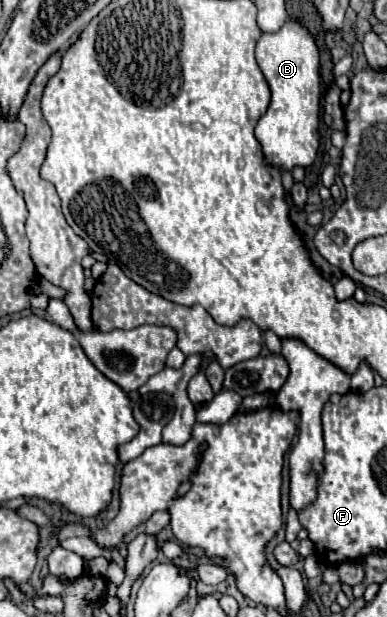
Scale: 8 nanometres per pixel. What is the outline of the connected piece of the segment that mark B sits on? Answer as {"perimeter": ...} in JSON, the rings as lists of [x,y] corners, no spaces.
{"perimeter":[[[288,19],[280,31],[262,33],[256,61],[272,91],[270,107],[254,131],[266,161],[280,169],[312,165],[320,147],[320,49],[314,35],[300,19]]]}

